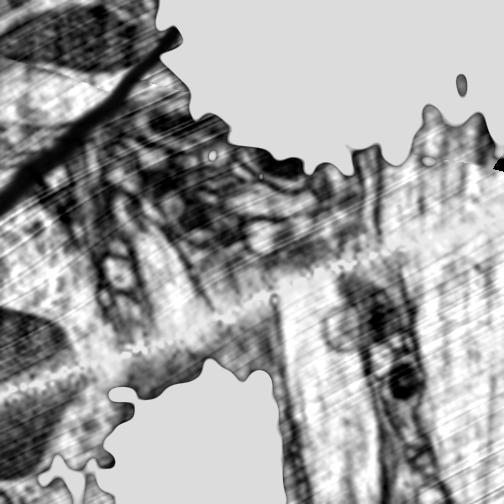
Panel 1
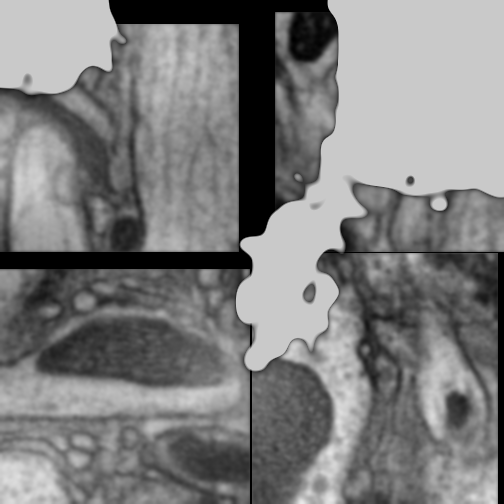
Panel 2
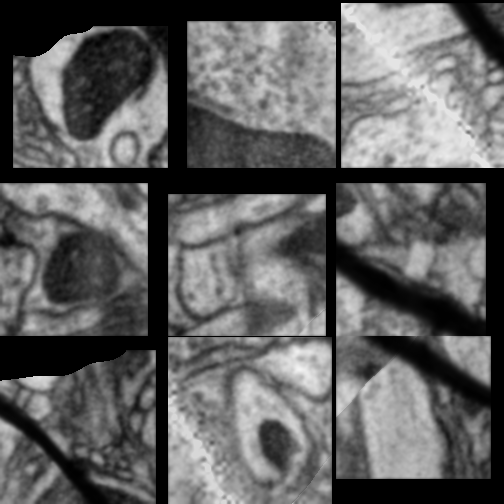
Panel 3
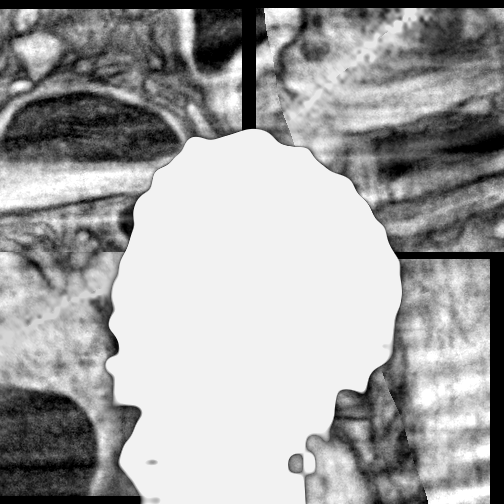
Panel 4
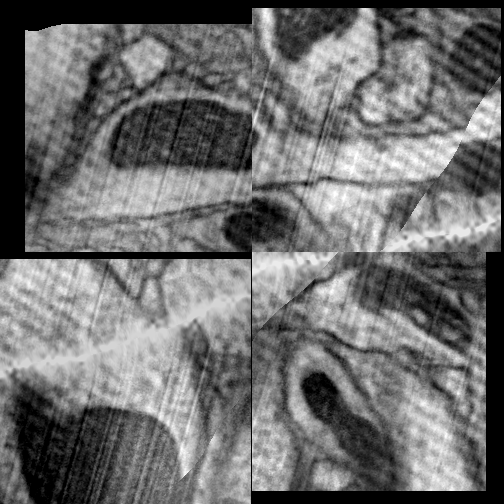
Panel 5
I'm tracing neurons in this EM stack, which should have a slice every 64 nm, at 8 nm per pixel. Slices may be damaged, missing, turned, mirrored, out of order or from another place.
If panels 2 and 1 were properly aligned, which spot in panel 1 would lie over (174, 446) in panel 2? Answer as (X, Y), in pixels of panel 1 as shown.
(137, 112)

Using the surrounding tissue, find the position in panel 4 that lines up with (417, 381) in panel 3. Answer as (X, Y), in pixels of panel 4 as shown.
(339, 439)

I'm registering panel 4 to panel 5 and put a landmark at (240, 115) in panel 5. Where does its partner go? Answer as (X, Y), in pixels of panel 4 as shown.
(134, 107)

